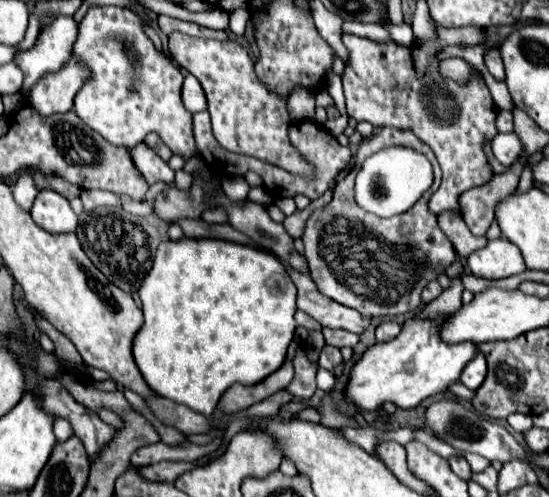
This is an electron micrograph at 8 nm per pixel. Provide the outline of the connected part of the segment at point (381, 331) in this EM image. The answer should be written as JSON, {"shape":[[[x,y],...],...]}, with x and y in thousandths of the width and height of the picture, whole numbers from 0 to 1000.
{"shape":[[[699,646],[699,650],[692,650],[692,654],[685,658],[685,682],[689,682],[689,686],[710,686],[710,682],[718,682],[729,666],[732,666],[732,658],[729,658],[725,650],[718,650],[718,646]]]}

